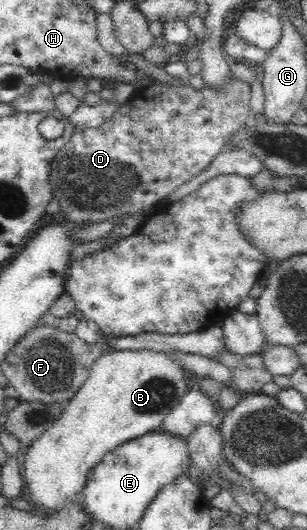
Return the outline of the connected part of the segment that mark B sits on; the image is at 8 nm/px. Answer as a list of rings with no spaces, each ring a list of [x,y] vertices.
[[[148,348],[141,350],[112,350],[93,361],[89,378],[64,406],[61,417],[25,449],[21,459],[26,501],[39,508],[58,510],[72,499],[79,497],[85,489],[89,472],[117,446],[135,440],[143,434],[155,431],[171,412],[182,394],[191,388],[189,372],[173,354],[157,352]]]

